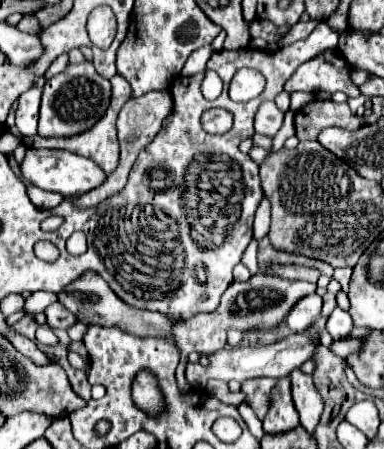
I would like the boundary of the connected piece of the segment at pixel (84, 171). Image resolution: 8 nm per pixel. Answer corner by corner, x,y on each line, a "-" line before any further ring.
28,147
20,169
22,169
22,175
32,185
36,185
40,189
46,189
46,191
60,193
64,197
76,197
76,195
88,193
88,191
100,187
102,181
106,181
104,171
92,159
74,155
74,153
68,153
68,151
60,151
60,149
34,149
34,147

